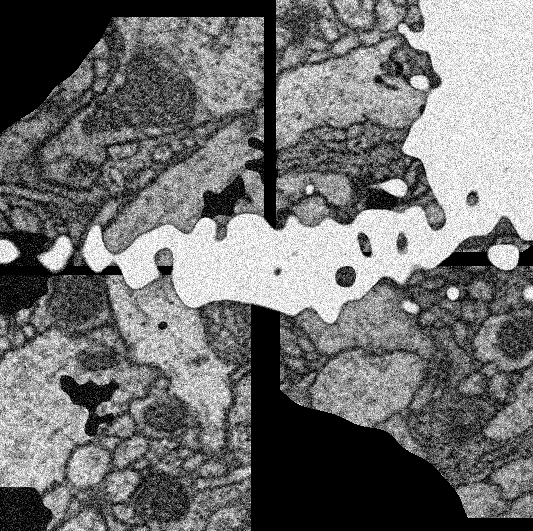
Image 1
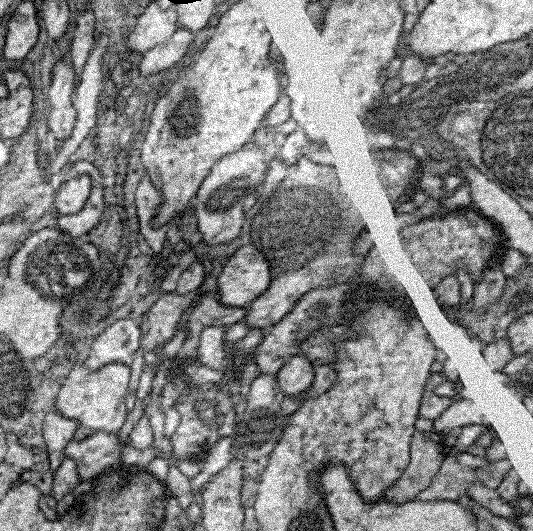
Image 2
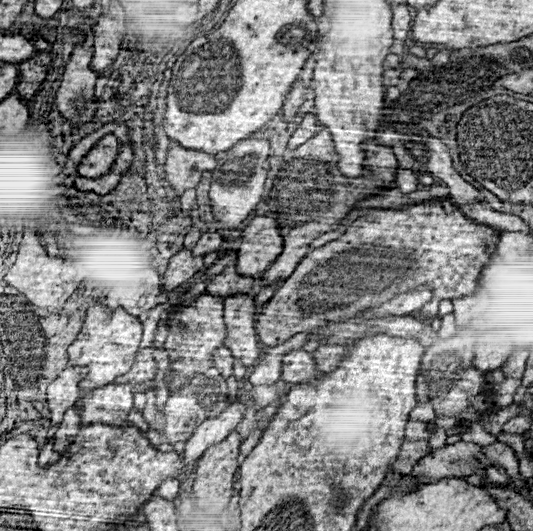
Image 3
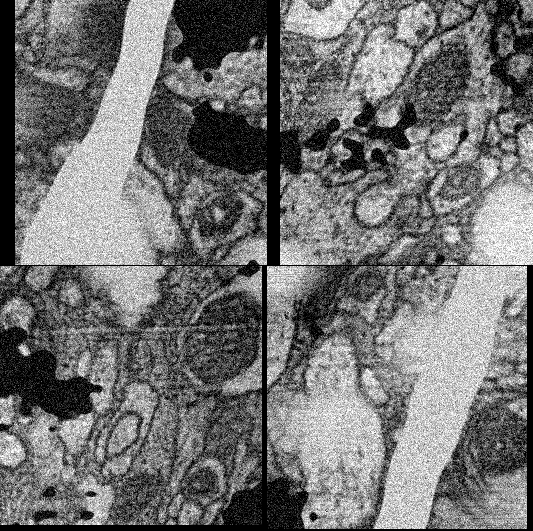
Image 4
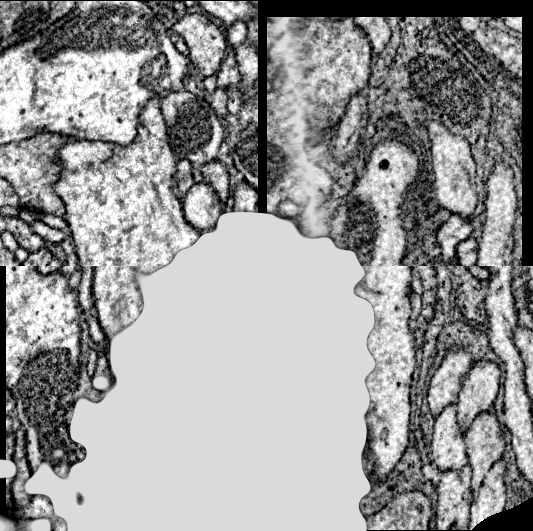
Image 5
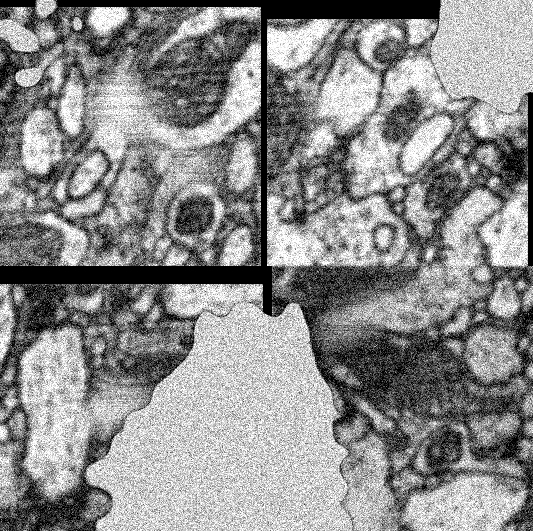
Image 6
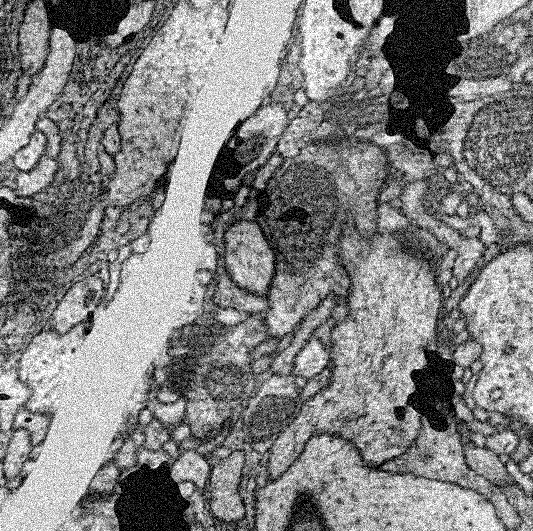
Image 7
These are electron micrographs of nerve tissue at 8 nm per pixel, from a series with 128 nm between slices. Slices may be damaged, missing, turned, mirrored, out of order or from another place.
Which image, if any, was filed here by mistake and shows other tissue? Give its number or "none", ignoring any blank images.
none

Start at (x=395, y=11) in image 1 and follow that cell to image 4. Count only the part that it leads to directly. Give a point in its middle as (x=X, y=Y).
(x=190, y=513)

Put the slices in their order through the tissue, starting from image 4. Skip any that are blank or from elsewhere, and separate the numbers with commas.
4, 6, 3, 2, 7, 5, 1

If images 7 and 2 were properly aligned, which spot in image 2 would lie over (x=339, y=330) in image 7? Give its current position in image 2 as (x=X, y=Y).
(x=316, y=333)

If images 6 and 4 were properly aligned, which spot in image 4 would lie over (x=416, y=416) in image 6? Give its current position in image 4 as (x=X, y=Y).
(x=197, y=179)

